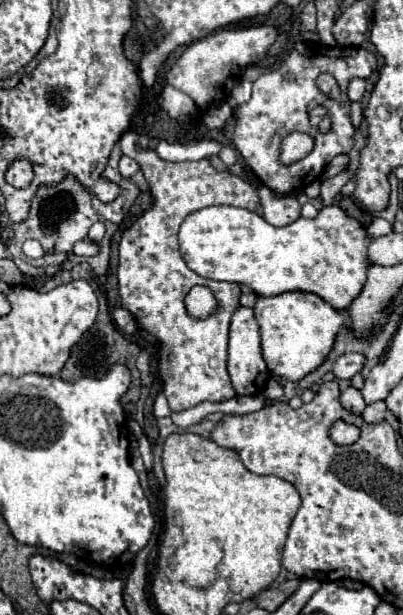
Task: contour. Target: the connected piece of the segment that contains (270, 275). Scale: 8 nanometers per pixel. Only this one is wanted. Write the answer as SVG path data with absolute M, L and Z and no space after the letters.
M336 204L322 208L314 220L298 218L296 222L284 228L274 228L252 210L244 210L236 206L208 206L184 218L178 232L178 242L180 242L180 252L184 262L198 276L246 284L258 296L276 296L290 290L314 292L336 310L348 308L350 302L360 294L366 282L366 268L370 266L366 258L366 246L370 238L366 236L360 222L348 218L344 210L340 210Z

